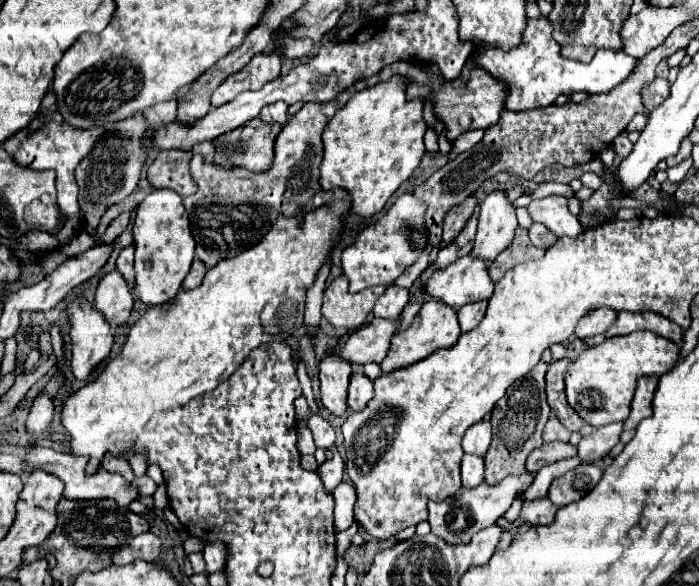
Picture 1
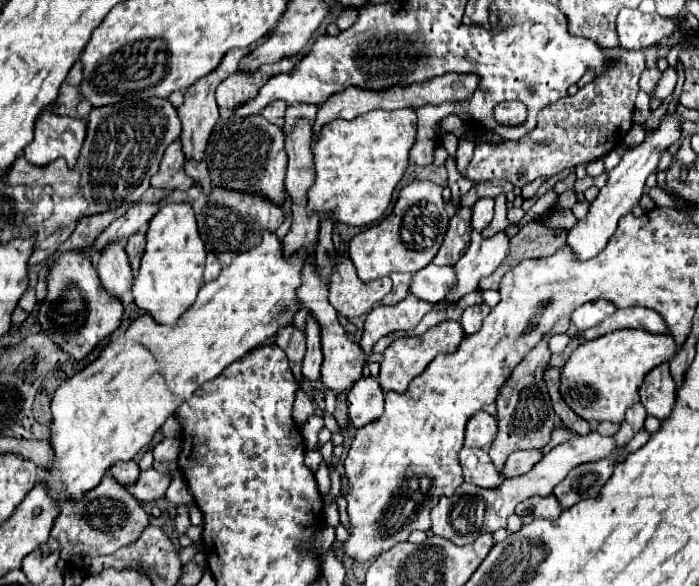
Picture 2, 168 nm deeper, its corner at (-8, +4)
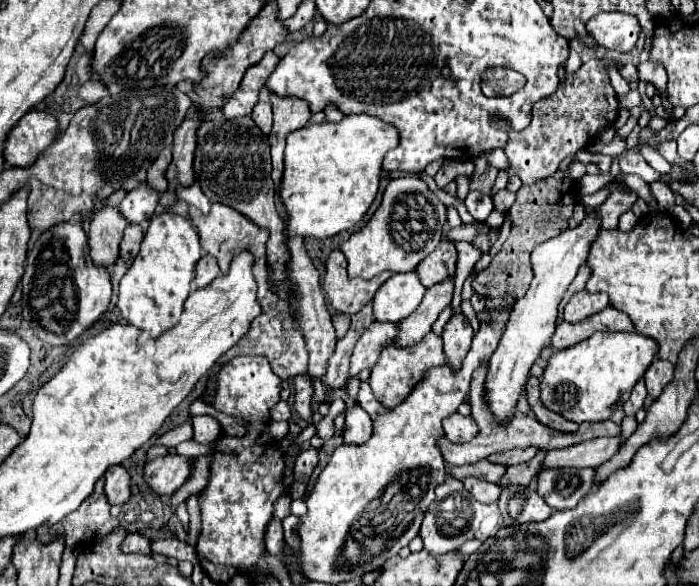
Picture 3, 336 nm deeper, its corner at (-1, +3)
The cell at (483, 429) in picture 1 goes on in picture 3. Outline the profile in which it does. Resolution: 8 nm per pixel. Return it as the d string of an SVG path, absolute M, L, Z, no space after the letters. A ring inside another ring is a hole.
M454 413L442 421L444 435L452 443L466 443L478 433L478 425L472 417L464 417L460 413Z

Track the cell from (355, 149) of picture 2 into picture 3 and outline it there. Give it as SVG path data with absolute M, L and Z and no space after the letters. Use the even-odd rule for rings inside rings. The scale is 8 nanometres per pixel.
M366 113L346 115L340 123L324 121L288 133L284 173L276 191L288 213L286 235L324 239L360 223L376 197L382 157L394 145L398 145L398 131Z

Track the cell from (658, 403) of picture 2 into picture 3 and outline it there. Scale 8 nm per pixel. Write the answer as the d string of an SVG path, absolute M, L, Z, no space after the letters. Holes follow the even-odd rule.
M654 359L648 371L644 373L644 379L646 379L648 395L656 399L664 391L664 387L674 379L674 365L664 359Z

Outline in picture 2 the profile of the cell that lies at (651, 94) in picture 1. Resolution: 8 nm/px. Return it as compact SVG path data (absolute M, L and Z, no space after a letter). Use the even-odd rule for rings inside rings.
M647 68L647 70L641 74L639 86L641 86L643 92L647 92L649 96L653 96L655 86L659 84L659 80L661 80L661 72L659 72L659 68Z

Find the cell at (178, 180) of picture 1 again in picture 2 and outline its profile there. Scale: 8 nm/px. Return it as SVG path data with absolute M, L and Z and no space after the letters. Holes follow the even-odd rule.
M175 140L163 154L161 166L157 174L151 178L151 186L165 188L165 190L189 190L193 186L193 178L189 178L183 170L185 154L181 150L181 142Z

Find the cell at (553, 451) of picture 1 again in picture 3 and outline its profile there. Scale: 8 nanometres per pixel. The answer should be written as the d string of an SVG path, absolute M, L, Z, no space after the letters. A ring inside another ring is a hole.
M486 459L472 463L472 465L462 465L462 467L450 467L450 475L454 479L466 479L466 477L478 477L490 483L498 483L500 477L506 473L504 465L494 465Z

